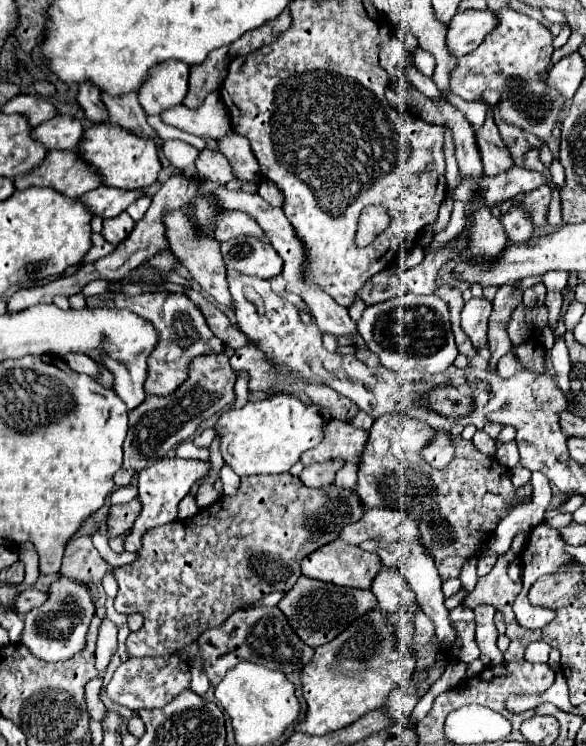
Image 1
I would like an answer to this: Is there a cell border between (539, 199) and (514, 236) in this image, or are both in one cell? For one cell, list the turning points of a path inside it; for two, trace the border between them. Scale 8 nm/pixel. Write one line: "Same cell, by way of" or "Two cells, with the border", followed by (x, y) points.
Two cells, with the border (521, 204), (522, 208), (530, 215), (530, 218), (532, 219), (534, 225)

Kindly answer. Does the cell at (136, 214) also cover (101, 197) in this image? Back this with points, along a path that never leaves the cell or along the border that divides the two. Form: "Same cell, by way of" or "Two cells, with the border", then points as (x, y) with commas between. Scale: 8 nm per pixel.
Two cells, with the border (126, 211), (127, 207), (129, 207), (129, 205), (132, 205), (143, 194)

